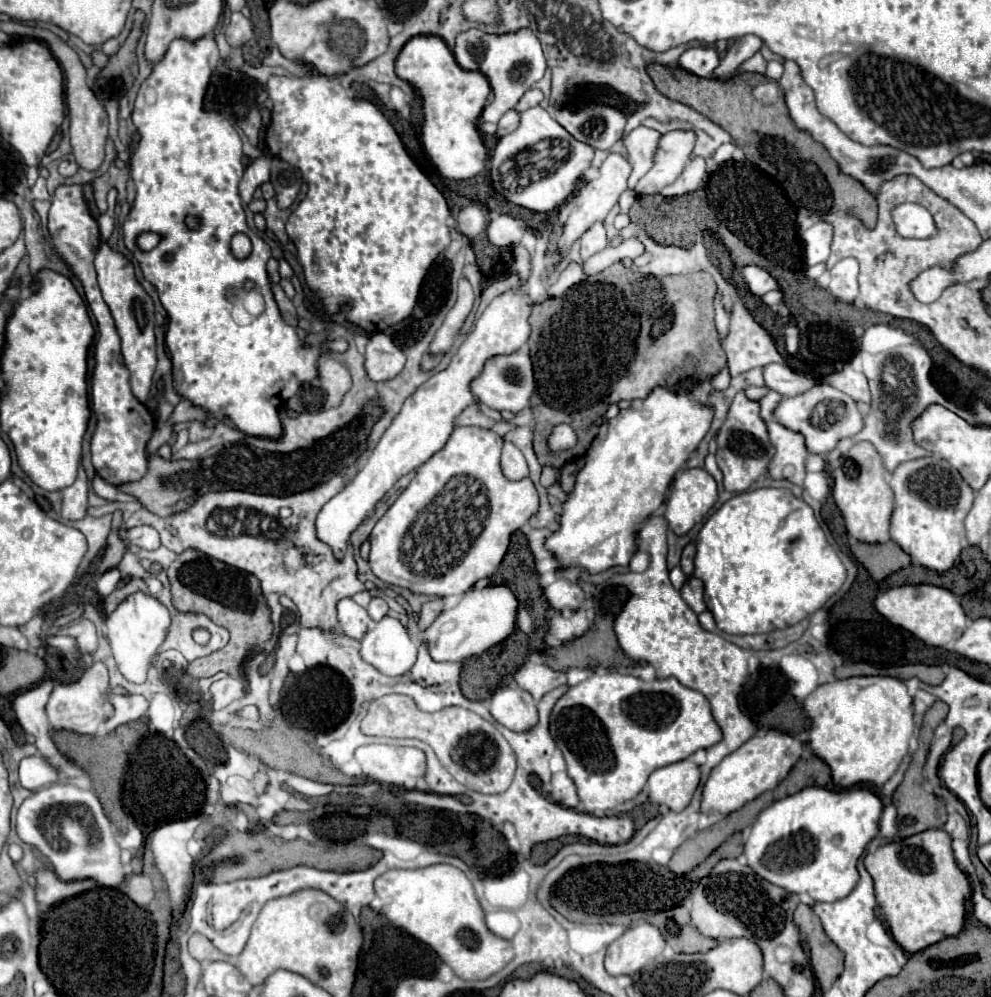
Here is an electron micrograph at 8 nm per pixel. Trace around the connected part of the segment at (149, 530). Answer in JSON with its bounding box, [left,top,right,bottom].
[119,525,161,549]

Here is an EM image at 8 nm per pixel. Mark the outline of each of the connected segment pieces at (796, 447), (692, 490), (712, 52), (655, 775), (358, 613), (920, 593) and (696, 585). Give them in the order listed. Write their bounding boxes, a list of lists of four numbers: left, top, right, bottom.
[[767,421,809,485],[665,469,717,535],[677,45,721,77],[649,759,701,811],[337,597,373,639],[875,585,969,647],[681,577,705,613]]

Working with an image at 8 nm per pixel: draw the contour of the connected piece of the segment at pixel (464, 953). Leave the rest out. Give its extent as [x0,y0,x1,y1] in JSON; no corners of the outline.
[375,863,513,979]

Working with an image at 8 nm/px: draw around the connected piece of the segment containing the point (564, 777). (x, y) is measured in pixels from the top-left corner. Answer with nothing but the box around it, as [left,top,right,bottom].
[551,771,579,807]

